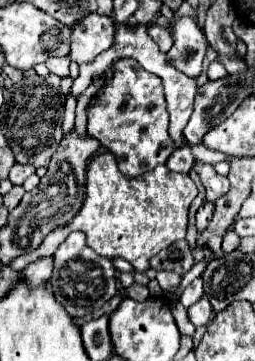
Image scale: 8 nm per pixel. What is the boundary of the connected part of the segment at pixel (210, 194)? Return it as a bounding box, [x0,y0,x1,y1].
[194,162,230,202]

